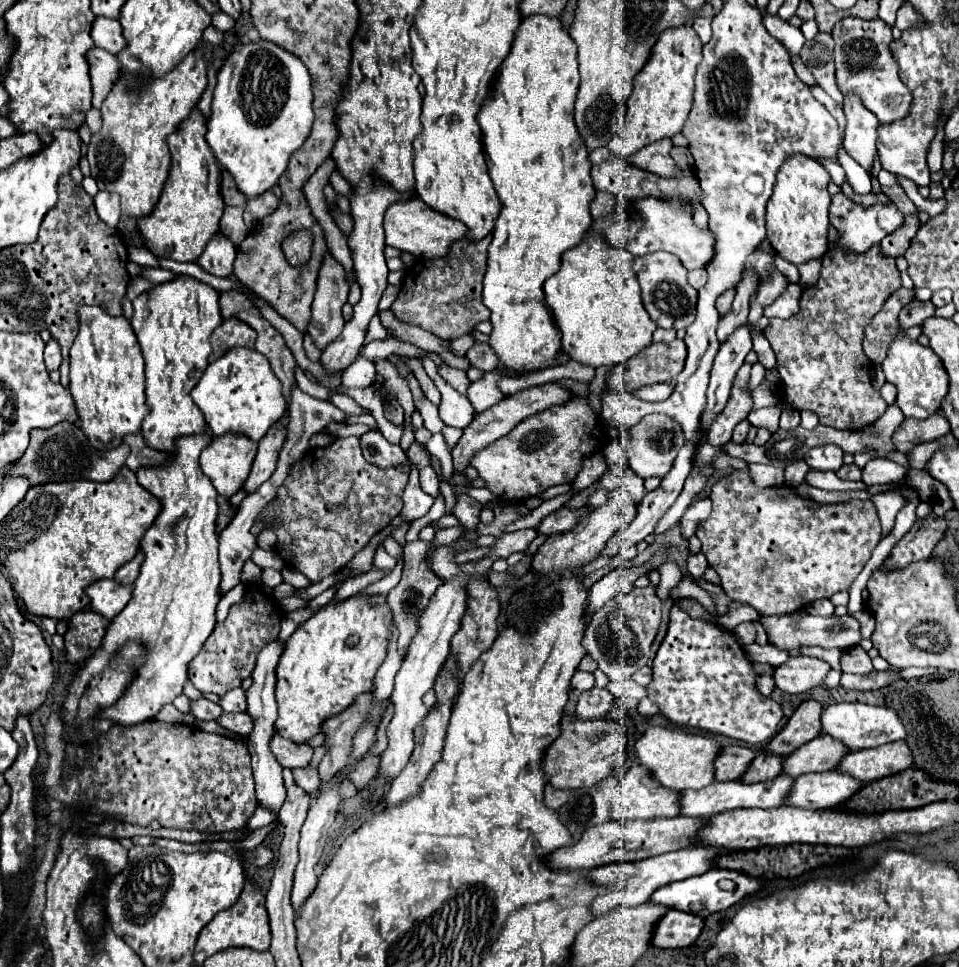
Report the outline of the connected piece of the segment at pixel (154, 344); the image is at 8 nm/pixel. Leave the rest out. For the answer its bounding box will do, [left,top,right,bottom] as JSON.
[130,276,222,452]

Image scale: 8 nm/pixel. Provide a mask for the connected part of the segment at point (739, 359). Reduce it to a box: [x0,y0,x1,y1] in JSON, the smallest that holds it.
[702,326,752,436]

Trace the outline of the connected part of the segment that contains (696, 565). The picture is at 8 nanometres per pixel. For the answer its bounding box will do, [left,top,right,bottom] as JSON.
[688,554,708,578]

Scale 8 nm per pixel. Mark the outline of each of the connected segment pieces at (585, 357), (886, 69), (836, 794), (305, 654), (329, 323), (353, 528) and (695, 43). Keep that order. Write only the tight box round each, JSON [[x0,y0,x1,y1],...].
[[544,232,658,368],[832,16,912,124],[786,770,862,810],[274,596,392,744],[308,252,350,350],[256,436,408,582],[610,28,702,156]]

